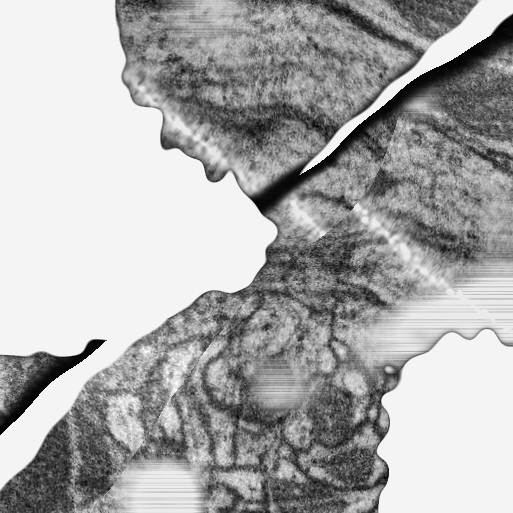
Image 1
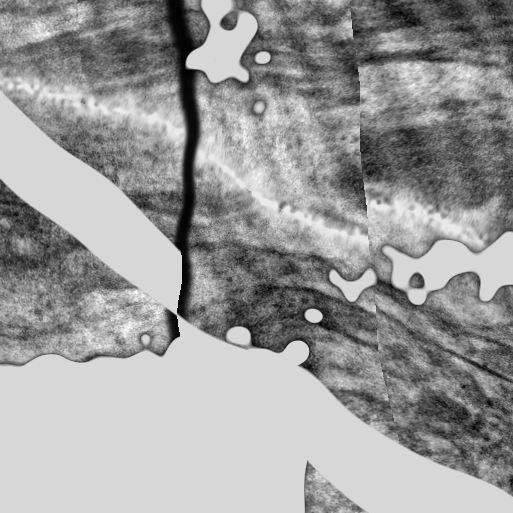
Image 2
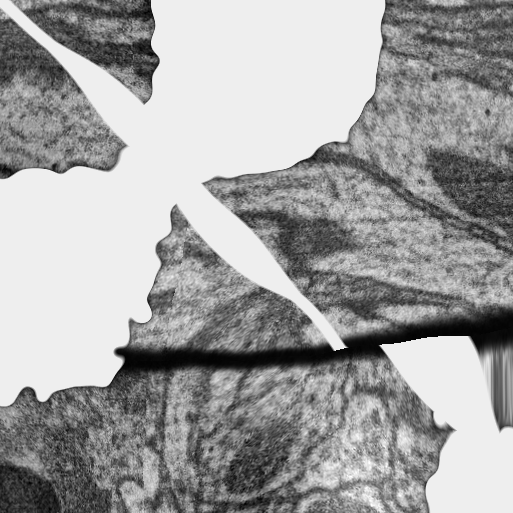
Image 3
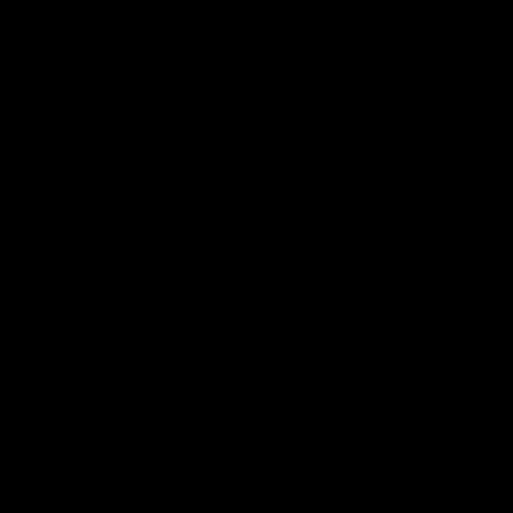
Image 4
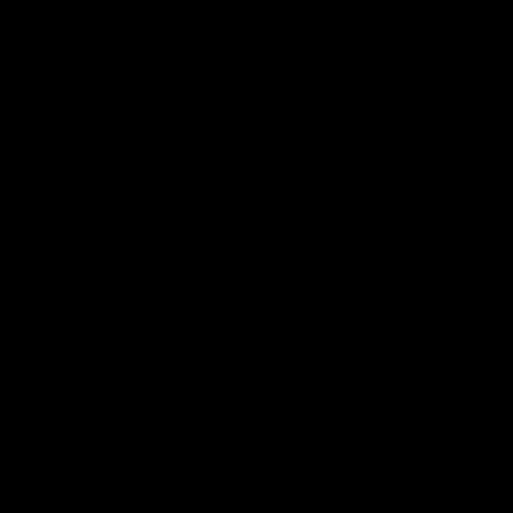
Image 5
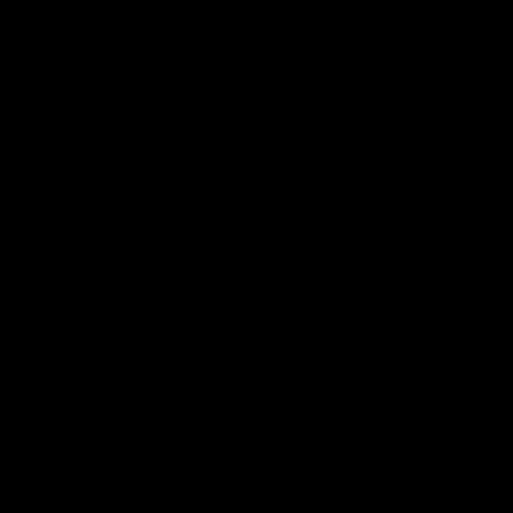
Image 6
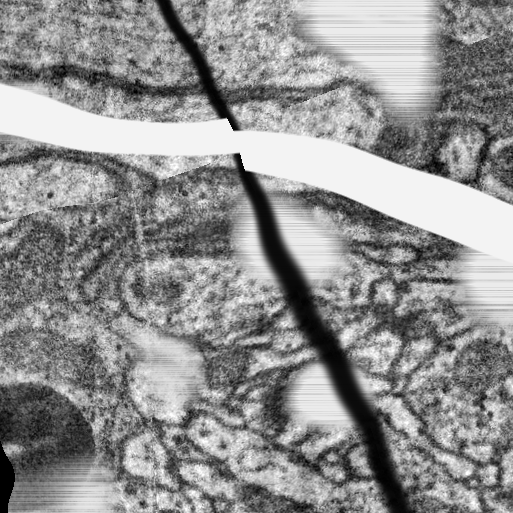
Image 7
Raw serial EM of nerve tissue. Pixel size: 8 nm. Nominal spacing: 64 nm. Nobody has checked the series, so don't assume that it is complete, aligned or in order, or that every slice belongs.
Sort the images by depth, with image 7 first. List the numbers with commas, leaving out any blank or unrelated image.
7, 3, 2, 1

